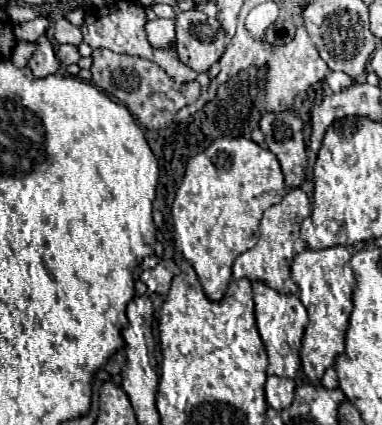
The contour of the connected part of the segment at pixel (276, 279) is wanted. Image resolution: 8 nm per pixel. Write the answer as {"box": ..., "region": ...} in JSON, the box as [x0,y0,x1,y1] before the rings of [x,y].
{"box":[233,188,311,294],"region":[[[301,188],[287,192],[279,204],[265,210],[265,214],[261,218],[261,226],[259,226],[259,242],[235,260],[233,278],[235,280],[249,278],[251,282],[257,280],[281,294],[295,294],[297,286],[291,280],[289,268],[291,268],[293,258],[307,248],[307,244],[299,236],[299,228],[301,228],[301,222],[309,214],[311,214],[311,200],[307,198],[307,194]]]}

